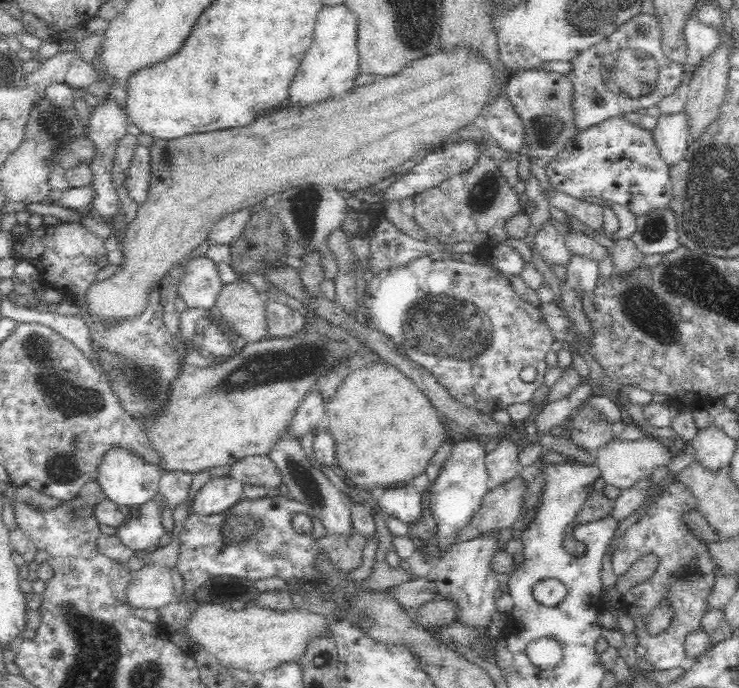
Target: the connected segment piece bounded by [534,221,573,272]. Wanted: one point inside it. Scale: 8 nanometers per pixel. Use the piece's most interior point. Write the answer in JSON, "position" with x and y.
{"position":[549,242]}

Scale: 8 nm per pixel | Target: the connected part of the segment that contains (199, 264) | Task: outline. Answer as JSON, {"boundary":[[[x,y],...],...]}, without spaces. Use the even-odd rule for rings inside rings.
{"boundary":[[[199,256],[184,266],[184,274],[176,284],[176,297],[180,296],[186,309],[208,310],[218,302],[223,286],[214,261],[207,256]]]}

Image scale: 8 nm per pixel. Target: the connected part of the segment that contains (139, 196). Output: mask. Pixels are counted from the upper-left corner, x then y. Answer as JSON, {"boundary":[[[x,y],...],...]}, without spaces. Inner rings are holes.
{"boundary":[[[138,146],[134,160],[132,160],[132,168],[128,171],[128,194],[132,200],[136,202],[138,207],[148,198],[150,194],[150,179],[152,170],[152,152],[151,148],[146,146]]]}

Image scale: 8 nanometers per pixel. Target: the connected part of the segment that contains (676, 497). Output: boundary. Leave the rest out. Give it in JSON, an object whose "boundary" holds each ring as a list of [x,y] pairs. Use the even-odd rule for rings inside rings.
{"boundary":[[[680,483],[671,484],[666,491],[645,511],[636,524],[628,529],[618,540],[614,550],[612,565],[614,573],[620,577],[644,556],[653,556],[657,560],[657,570],[646,580],[630,587],[622,593],[623,610],[629,613],[634,620],[636,630],[634,634],[638,643],[644,646],[644,658],[650,666],[658,670],[680,668],[682,660],[687,657],[685,639],[700,629],[700,624],[706,612],[706,598],[715,584],[715,571],[709,552],[703,542],[682,521],[681,512],[685,507],[696,508],[696,500],[685,490]],[[662,586],[667,586],[667,597],[673,602],[676,609],[676,618],[670,628],[660,636],[647,636],[644,631],[644,616],[656,606]]]}

